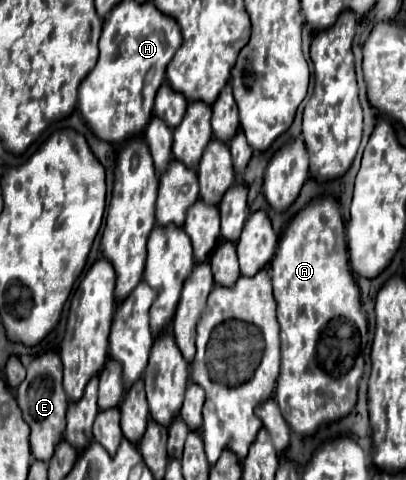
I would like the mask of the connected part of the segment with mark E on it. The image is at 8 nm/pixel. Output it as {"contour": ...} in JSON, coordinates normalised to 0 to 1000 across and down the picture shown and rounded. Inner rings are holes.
{"contour":[[[116,729],[67,763],[67,788],[42,808],[42,838],[57,858],[57,875],[76,892],[76,942],[91,958],[121,963],[121,954],[131,950],[135,925],[155,913],[155,900],[160,900],[165,821],[150,796],[155,796],[150,746],[140,733]],[[96,783],[111,783],[111,788],[96,788]]]}

